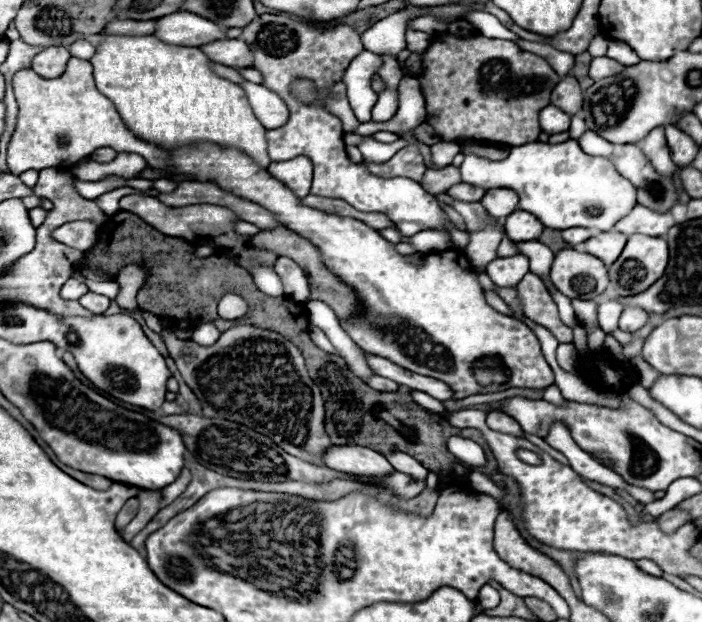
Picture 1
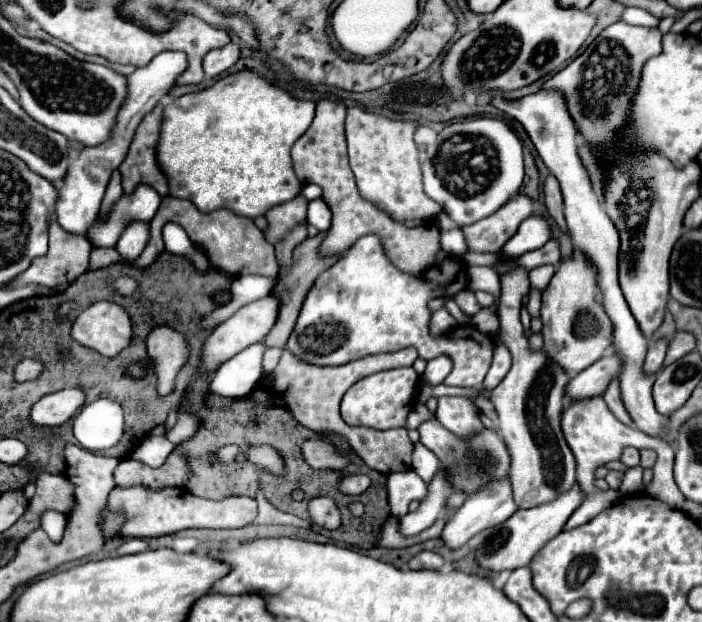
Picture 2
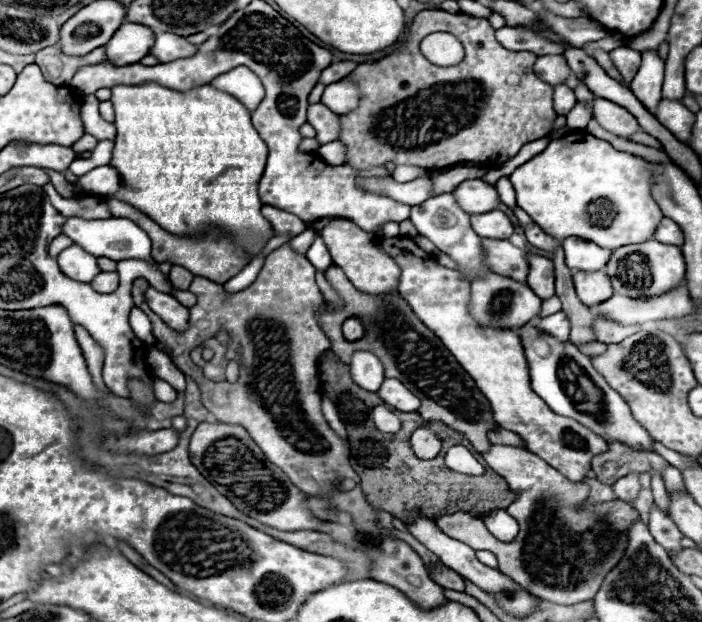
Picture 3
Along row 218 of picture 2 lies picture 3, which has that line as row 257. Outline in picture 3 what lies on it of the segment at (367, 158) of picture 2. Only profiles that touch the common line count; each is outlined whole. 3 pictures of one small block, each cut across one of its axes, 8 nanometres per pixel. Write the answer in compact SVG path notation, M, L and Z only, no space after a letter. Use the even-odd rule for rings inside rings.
M384 238L378 246L402 268L398 294L402 294L426 328L430 328L442 340L442 344L446 344L458 364L462 364L462 368L466 368L466 372L478 384L478 390L486 394L494 420L502 428L516 432L524 440L528 452L540 456L544 462L560 470L568 480L580 482L590 470L590 460L608 446L598 434L590 432L576 420L554 414L530 388L528 364L516 330L482 328L474 318L470 318L470 310L466 308L470 298L470 282L462 280L458 272L440 266L436 256L420 250L412 239ZM396 245L403 245L403 249ZM404 245L412 245L412 248L407 250Z

